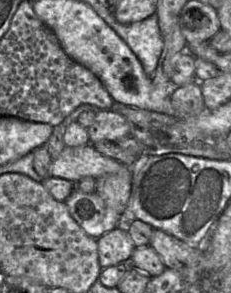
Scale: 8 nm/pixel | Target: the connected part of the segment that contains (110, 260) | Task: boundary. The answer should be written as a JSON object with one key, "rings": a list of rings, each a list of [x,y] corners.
{"rings":[[[120,225],[97,239],[98,258],[102,269],[130,263],[136,246],[126,226]]]}

